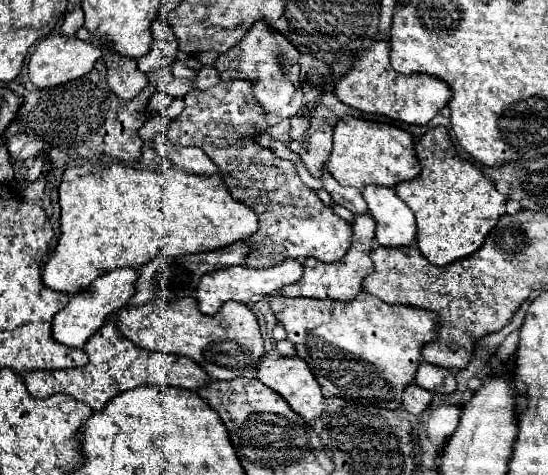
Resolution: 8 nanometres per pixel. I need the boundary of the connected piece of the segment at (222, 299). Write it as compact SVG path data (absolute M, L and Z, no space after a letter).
M285 258L281 264L273 268L249 268L249 266L229 266L221 268L209 274L203 274L199 288L197 288L197 300L199 300L199 310L203 314L215 314L227 300L243 302L247 304L253 294L273 294L281 290L287 284L297 282L303 276L303 266L297 258Z

